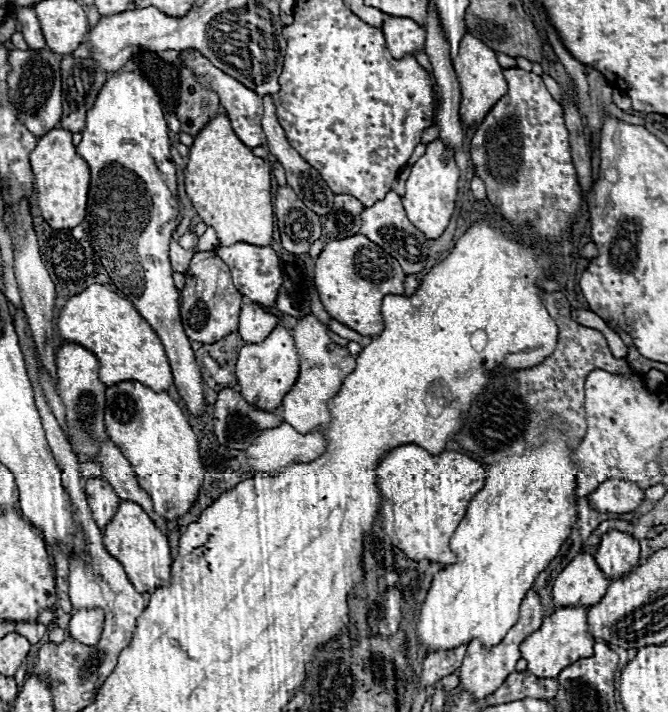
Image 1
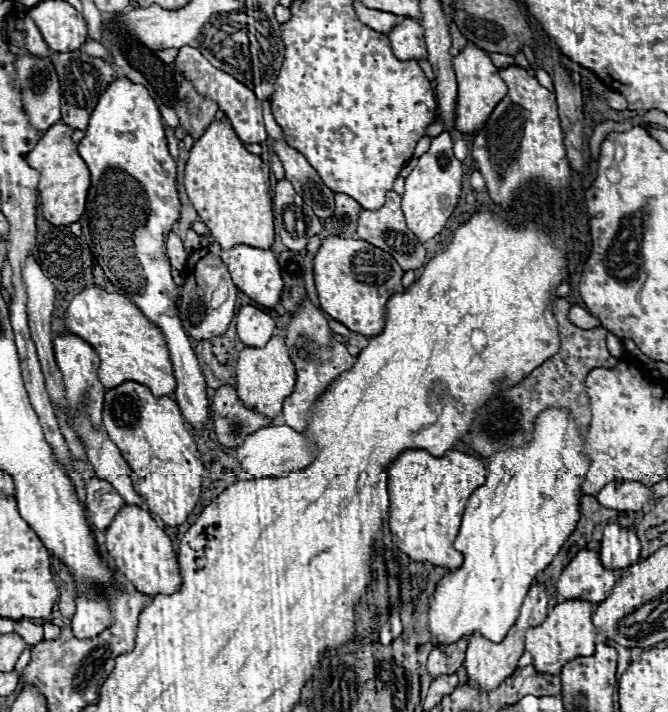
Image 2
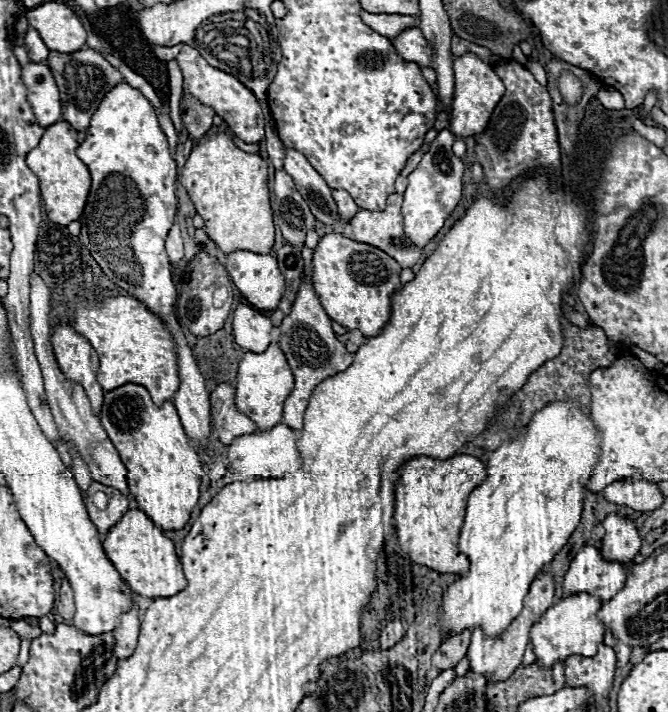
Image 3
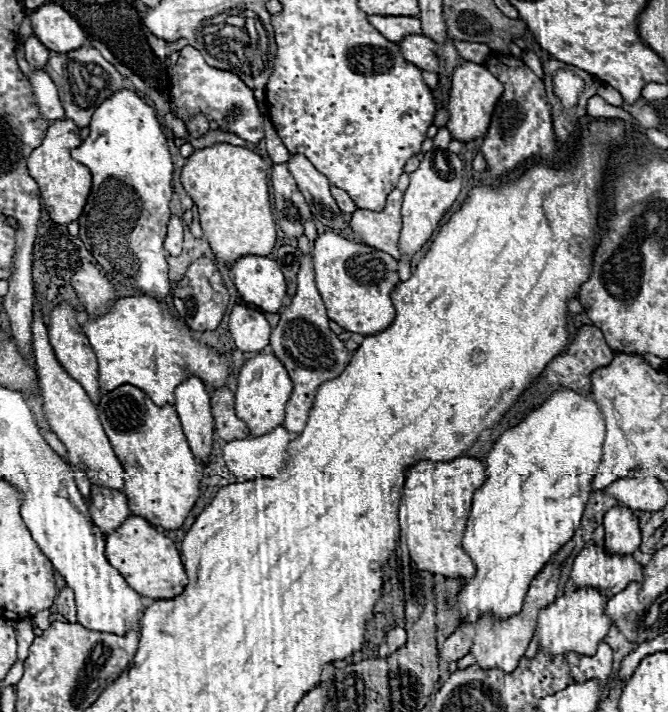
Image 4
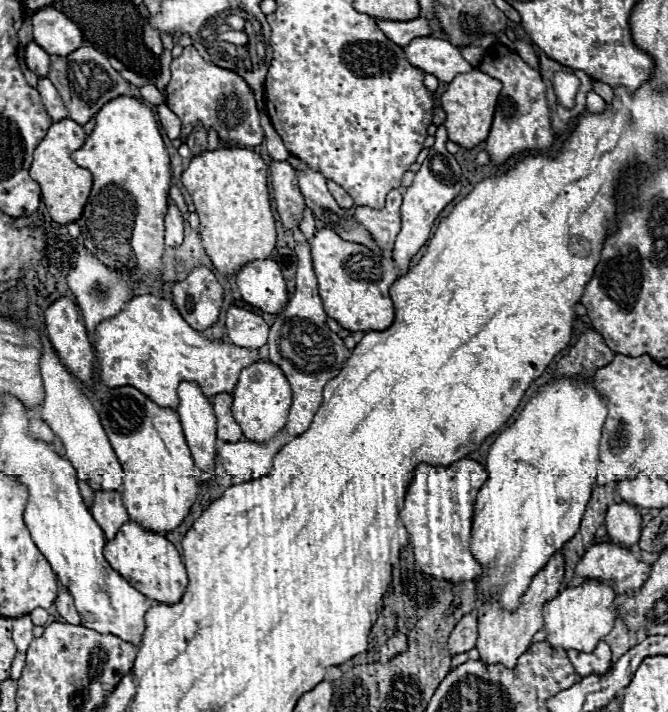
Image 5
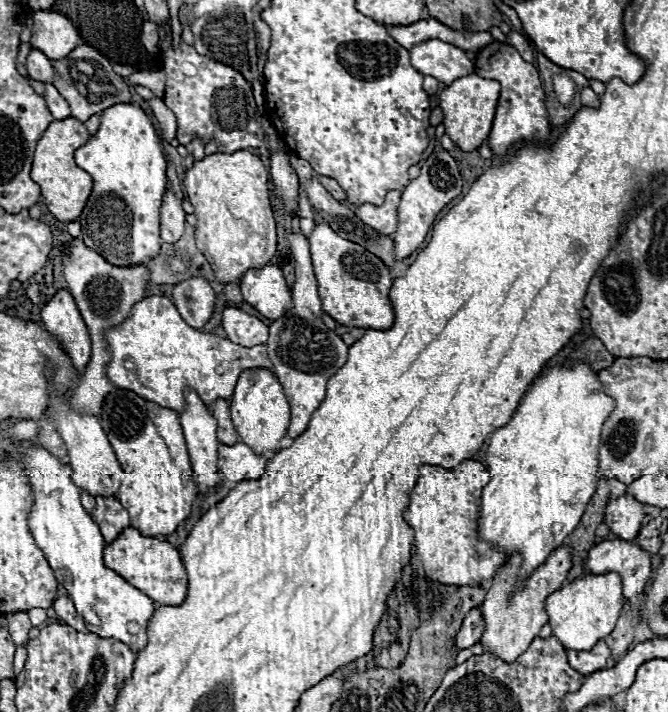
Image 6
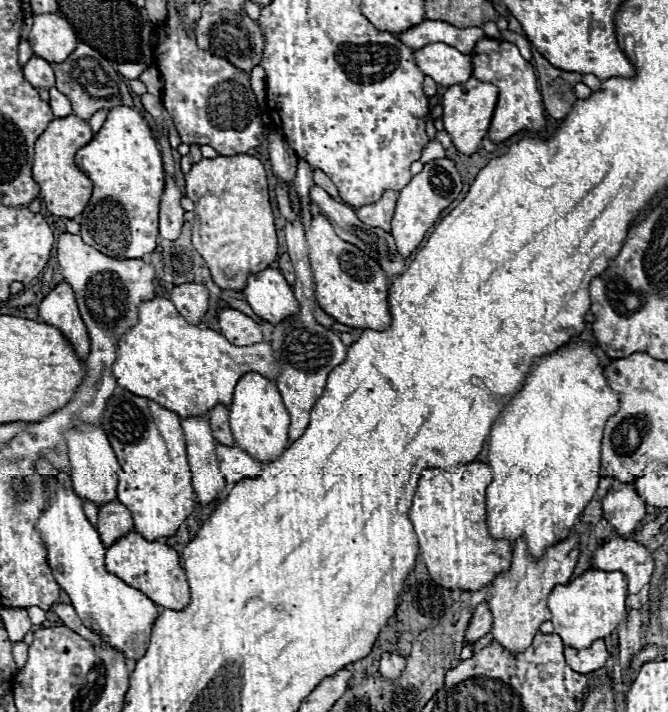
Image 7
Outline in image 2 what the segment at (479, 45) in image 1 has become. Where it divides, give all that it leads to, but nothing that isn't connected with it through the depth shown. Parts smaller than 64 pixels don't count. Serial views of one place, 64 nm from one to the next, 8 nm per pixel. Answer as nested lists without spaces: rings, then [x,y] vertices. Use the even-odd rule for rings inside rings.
[[[468,42],[460,50],[460,54],[454,56],[454,70],[458,76],[458,120],[456,124],[458,124],[458,132],[468,134],[468,132],[482,128],[482,124],[486,122],[486,116],[490,116],[490,112],[494,110],[494,104],[498,104],[502,96],[506,96],[508,88],[498,74],[500,68],[492,64],[490,54],[482,50],[480,46],[476,46],[474,42]]]

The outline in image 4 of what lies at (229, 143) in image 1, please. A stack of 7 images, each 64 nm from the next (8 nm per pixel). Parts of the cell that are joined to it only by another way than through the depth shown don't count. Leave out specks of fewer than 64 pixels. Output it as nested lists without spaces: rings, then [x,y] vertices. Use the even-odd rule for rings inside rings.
[[[214,142],[192,152],[182,168],[180,182],[198,208],[200,226],[212,252],[224,260],[220,264],[228,266],[246,254],[268,256],[272,252],[276,224],[268,196],[268,165],[260,154],[226,142]]]

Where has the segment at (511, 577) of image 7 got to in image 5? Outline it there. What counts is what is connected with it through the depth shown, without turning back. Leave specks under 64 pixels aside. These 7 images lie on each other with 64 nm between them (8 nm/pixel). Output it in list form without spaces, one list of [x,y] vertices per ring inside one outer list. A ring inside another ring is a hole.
[[[556,552],[548,564],[532,578],[528,592],[520,598],[520,606],[514,612],[502,610],[496,602],[490,602],[478,610],[478,644],[476,650],[480,652],[480,660],[484,664],[502,664],[506,668],[516,666],[516,658],[524,654],[532,642],[532,636],[542,630],[542,606],[558,596],[560,582],[564,578],[564,558]]]

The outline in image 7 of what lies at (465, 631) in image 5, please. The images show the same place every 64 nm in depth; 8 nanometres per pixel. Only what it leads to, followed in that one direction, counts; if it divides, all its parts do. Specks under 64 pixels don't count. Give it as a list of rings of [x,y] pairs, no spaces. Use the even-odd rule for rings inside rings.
[[[482,602],[474,610],[474,614],[472,614],[470,622],[468,622],[468,628],[466,628],[466,634],[464,634],[464,644],[474,644],[478,638],[488,634],[490,626],[492,626],[492,614],[488,610],[488,604]]]

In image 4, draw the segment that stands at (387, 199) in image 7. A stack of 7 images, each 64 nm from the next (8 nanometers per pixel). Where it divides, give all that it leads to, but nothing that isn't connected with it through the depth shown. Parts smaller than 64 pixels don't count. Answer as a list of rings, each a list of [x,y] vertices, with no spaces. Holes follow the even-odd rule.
[[[392,190],[388,194],[388,202],[382,212],[356,210],[352,214],[350,228],[358,234],[358,238],[364,244],[388,252],[396,260],[402,260],[402,254],[398,250],[398,238],[402,228],[400,206],[402,206],[402,192]]]

